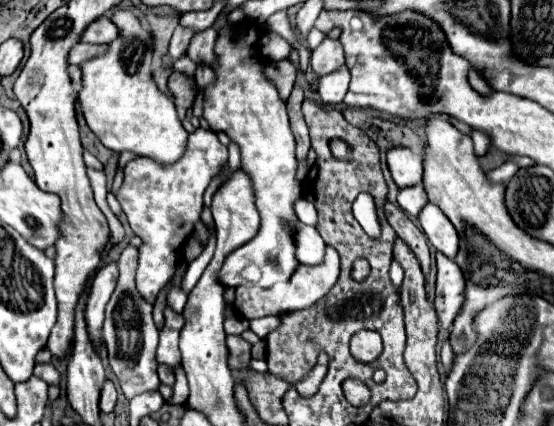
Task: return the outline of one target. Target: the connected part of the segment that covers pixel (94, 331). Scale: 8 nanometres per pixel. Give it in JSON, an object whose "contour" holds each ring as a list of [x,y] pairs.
{"contour":[[[108,262],[94,278],[92,288],[90,288],[90,296],[86,302],[86,320],[88,320],[88,332],[92,342],[100,340],[100,328],[102,328],[102,320],[104,320],[104,308],[116,288],[116,280],[118,280],[118,268],[116,262]]]}

